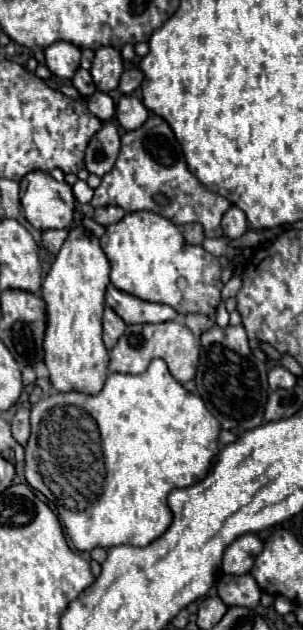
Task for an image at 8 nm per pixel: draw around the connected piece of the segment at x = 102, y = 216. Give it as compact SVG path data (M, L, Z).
M98 207L94 211L94 221L106 227L106 225L118 223L124 215L126 215L126 211L124 209L118 209L118 207Z

